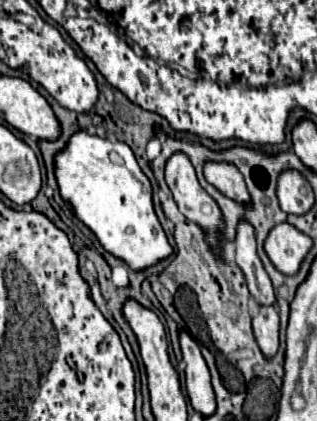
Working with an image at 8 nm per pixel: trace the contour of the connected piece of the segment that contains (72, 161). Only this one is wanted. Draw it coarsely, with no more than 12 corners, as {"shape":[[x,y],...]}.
{"shape":[[76,132],[60,194],[144,272],[172,254],[134,152]]}

